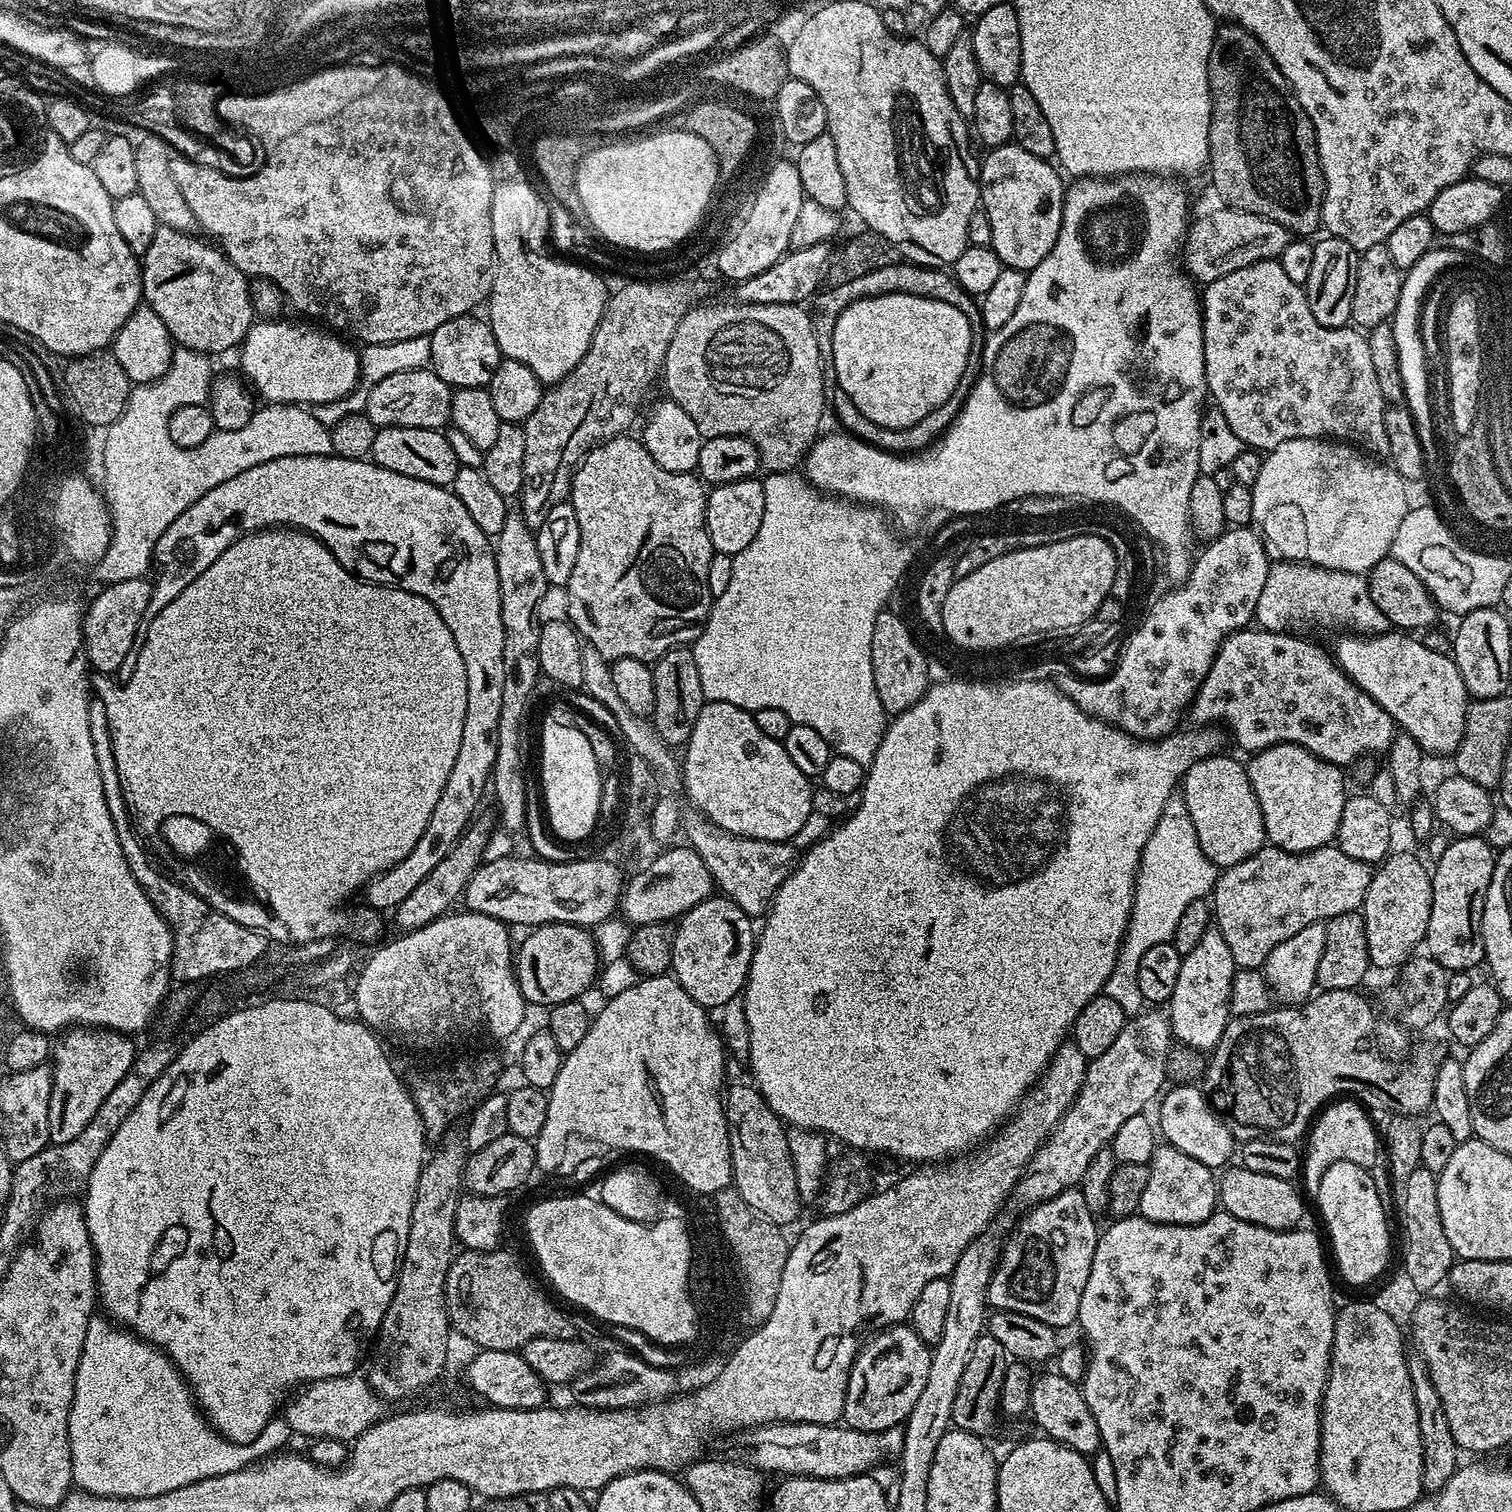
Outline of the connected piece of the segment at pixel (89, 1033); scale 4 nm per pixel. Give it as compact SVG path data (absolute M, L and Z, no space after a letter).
M76 1026L59 1037L54 1048L54 1063L51 1065L54 1086L50 1096L50 1134L52 1144L74 1142L102 1102L106 1102L114 1086L126 1078L138 1055L138 1044L131 1035L114 1032L107 1028Z

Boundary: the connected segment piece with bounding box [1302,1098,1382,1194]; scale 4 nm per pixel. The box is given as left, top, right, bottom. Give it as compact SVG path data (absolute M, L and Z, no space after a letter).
M1340 1098L1329 1103L1313 1119L1310 1131L1307 1133L1308 1153L1302 1156L1303 1187L1315 1194L1322 1182L1322 1174L1334 1166L1334 1162L1354 1162L1358 1166L1369 1169L1374 1162L1374 1156L1382 1149L1382 1140L1378 1128L1372 1125L1369 1109L1352 1098Z

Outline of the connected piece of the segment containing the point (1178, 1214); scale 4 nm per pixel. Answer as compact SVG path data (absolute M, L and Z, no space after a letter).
M1157 1147L1148 1169L1150 1170L1150 1182L1146 1182L1146 1190L1142 1194L1138 1212L1150 1222L1197 1224L1210 1218L1212 1213L1217 1211L1218 1184L1214 1179L1213 1169L1202 1166L1202 1162L1190 1158L1190 1154L1182 1154L1182 1150L1177 1148Z

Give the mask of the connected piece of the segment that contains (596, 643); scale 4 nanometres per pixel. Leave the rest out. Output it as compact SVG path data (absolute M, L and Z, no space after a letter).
M621 434L603 440L595 448L591 448L584 459L576 465L576 471L572 474L572 491L570 502L574 506L574 515L578 517L578 534L580 545L578 546L578 560L574 562L574 572L570 574L570 582L566 586L568 592L567 619L581 637L593 648L602 654L604 659L611 662L622 658L638 658L645 662L655 662L664 656L671 648L691 645L700 636L705 622L708 620L708 609L712 607L713 596L708 592L706 574L712 557L712 543L710 534L706 530L706 506L708 498L705 485L699 476L691 472L671 472L662 470L650 458L650 454L644 448L639 439L632 434Z

